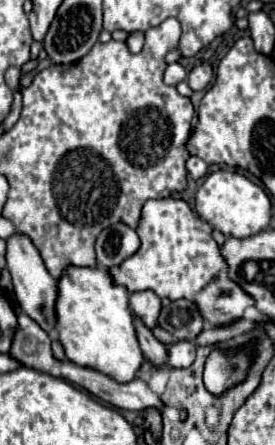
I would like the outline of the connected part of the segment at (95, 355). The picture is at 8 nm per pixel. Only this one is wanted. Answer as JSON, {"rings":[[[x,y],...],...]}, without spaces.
{"rings":[[[68,267],[58,281],[56,313],[58,339],[64,345],[68,361],[100,371],[118,383],[136,379],[136,373],[144,363],[144,355],[138,347],[128,291],[126,287],[112,285],[112,277],[106,269]]]}

